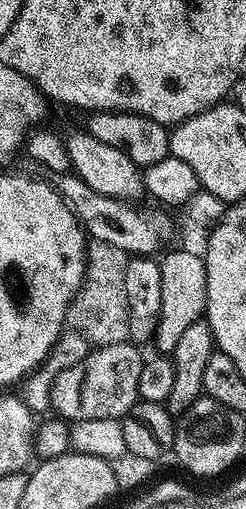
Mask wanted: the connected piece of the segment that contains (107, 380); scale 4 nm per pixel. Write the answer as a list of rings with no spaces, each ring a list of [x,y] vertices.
[[[118,341],[101,348],[92,348],[82,361],[61,370],[56,375],[58,379],[61,379],[61,387],[57,387],[54,382],[51,382],[50,387],[49,405],[54,414],[71,423],[79,420],[123,419],[132,405],[139,401],[139,376],[142,361],[145,358],[140,351],[142,350],[131,341]]]

